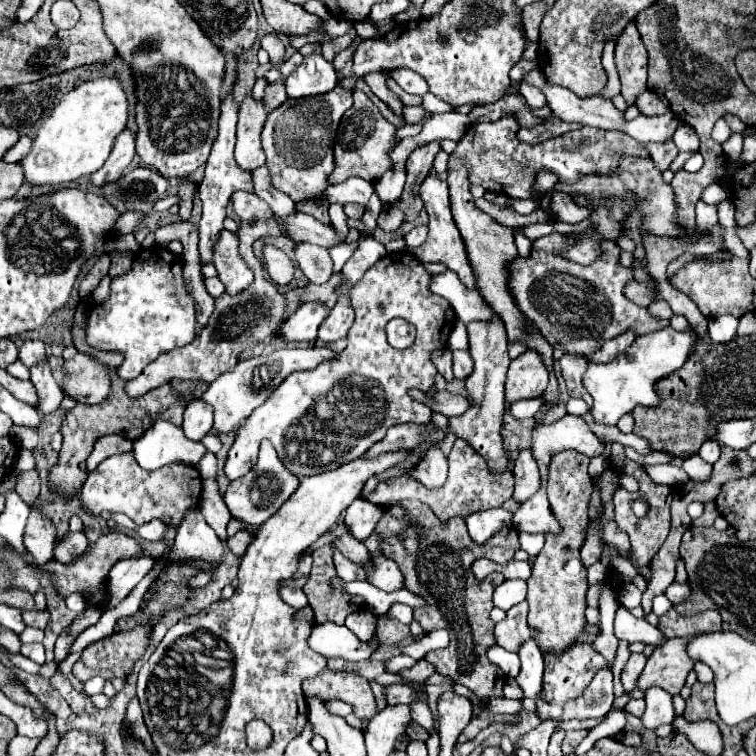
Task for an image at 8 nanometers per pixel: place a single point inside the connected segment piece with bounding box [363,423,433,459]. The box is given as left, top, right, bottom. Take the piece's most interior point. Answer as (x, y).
(406, 436)

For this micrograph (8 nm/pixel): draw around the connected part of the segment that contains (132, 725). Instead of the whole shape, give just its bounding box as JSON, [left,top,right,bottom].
[127,697,155,753]

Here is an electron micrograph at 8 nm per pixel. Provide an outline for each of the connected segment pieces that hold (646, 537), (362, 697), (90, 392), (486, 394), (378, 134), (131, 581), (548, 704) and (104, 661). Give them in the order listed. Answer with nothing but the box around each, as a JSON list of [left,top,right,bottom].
[[615,461,673,565],[302,671,375,719],[63,353,109,403],[449,315,509,473],[329,91,397,183],[107,557,153,609],[537,643,609,719],[73,629,149,683]]

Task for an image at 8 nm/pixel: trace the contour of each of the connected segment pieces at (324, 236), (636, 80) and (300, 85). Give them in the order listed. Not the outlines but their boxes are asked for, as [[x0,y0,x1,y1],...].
[[273,213,339,249],[615,23,647,105],[285,53,337,99]]

